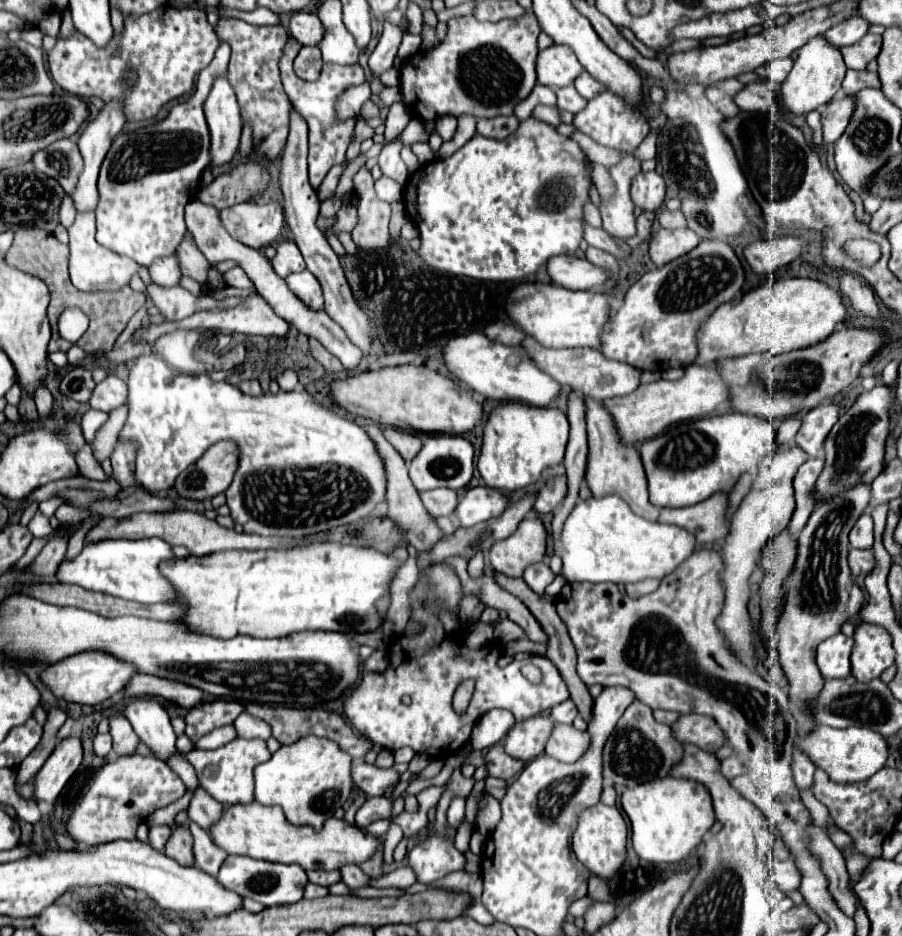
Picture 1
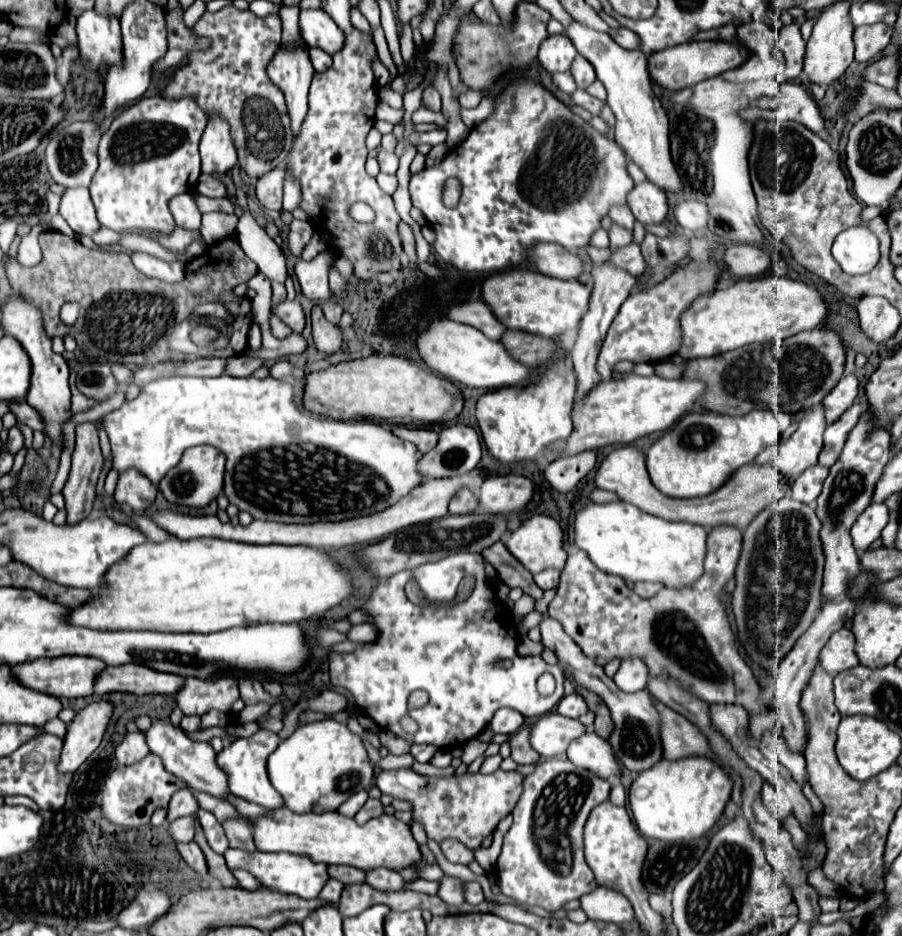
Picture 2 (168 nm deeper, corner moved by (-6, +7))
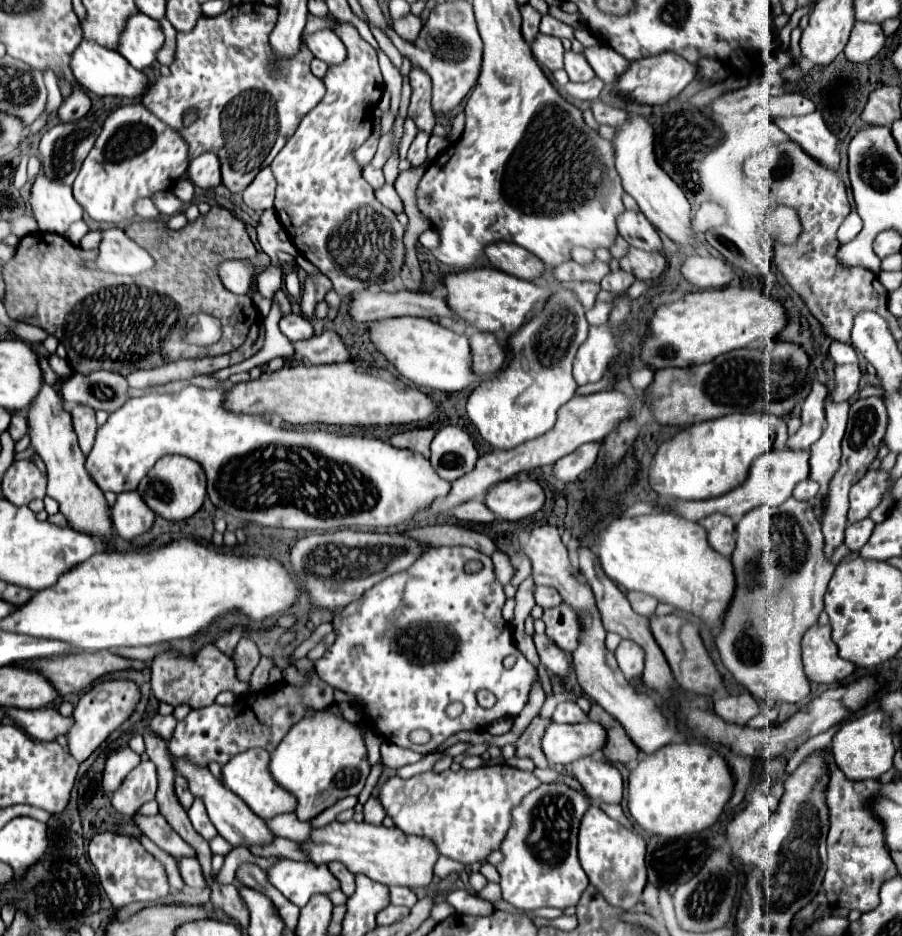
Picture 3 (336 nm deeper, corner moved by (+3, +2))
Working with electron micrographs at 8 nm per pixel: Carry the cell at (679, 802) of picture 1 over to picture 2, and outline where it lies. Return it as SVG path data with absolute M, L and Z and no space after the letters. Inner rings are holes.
M691 756L685 760L661 760L647 772L641 772L629 790L629 804L635 816L635 824L645 838L683 842L701 838L707 834L725 804L731 798L731 776L707 756Z

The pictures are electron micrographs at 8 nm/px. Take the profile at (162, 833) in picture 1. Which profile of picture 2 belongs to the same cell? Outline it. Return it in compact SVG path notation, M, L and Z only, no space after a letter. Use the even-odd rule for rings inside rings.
M181 788L179 792L173 794L171 802L169 802L169 814L167 814L167 822L175 820L175 818L181 818L181 816L191 816L199 810L199 802L197 798L193 796L191 788Z

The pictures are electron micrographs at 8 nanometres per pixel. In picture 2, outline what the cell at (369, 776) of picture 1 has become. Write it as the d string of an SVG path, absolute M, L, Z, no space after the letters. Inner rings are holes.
M383 770L377 774L377 788L395 798L409 802L413 822L421 822L429 840L441 844L443 840L459 840L469 850L477 850L481 842L495 832L497 824L509 816L523 792L525 776L519 772L497 770L493 774L463 774L463 776L441 776L429 778L413 770Z

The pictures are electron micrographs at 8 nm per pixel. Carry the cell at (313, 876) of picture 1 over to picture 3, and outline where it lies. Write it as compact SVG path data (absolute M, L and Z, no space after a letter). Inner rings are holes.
M330 863L328 865L328 869L332 871L332 875L340 881L340 889L342 889L342 893L346 895L346 897L350 897L352 893L354 893L354 875L344 867L344 865L340 865L340 863Z

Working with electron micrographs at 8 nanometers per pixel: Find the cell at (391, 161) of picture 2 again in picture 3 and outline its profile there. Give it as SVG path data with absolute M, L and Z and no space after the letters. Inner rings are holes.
M366 167L362 174L364 179L372 185L373 189L378 189L385 183L382 169L372 169L372 167Z

